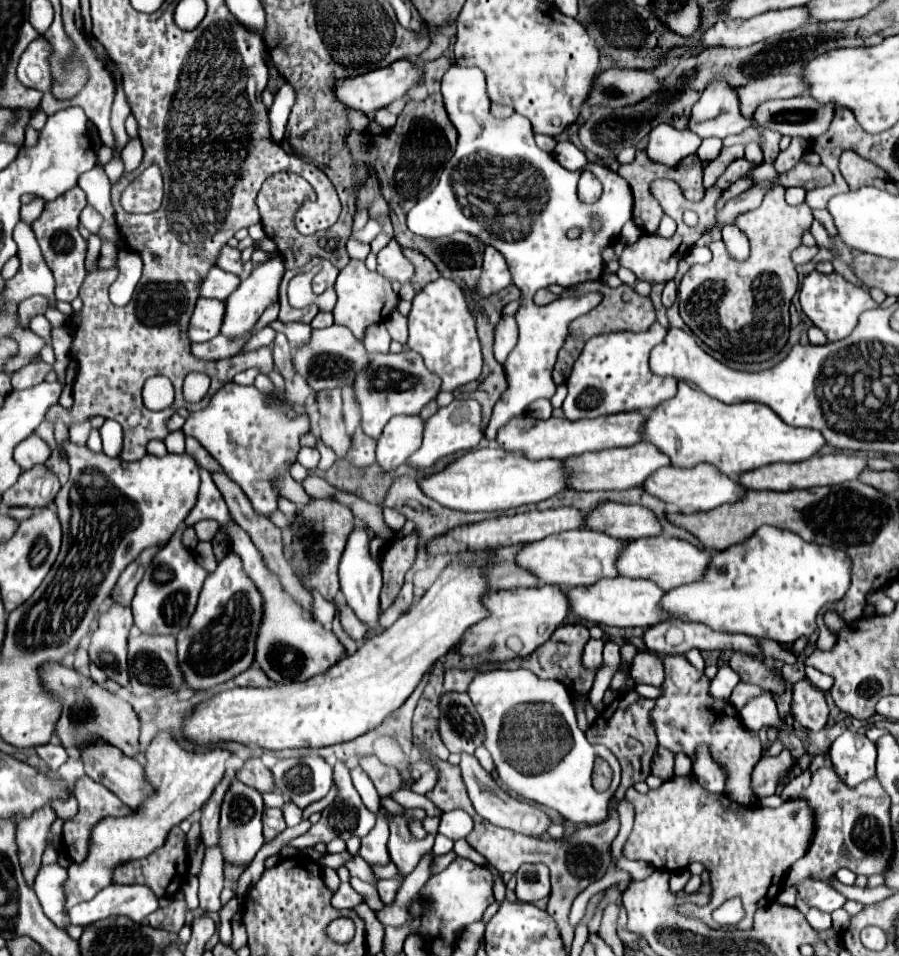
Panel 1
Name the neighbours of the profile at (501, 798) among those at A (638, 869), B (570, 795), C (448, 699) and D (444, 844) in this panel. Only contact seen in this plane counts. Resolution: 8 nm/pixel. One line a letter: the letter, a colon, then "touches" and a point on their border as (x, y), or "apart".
A: apart
B: touches (516, 796)
C: touches (465, 752)
D: apart

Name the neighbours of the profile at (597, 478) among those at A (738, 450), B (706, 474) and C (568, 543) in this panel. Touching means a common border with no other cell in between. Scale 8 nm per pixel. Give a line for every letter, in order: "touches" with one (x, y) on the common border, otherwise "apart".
A: touches (658, 449)
B: touches (655, 472)
C: apart

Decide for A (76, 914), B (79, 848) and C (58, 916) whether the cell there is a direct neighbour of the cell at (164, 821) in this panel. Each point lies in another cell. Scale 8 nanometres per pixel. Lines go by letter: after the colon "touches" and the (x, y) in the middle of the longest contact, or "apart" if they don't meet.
A: touches (86, 900)
B: touches (91, 831)
C: touches (66, 889)

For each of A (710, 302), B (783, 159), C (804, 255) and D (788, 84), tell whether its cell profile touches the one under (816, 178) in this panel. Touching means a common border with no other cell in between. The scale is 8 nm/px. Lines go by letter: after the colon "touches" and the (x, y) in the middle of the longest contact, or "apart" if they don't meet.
A: touches (779, 185)
B: touches (791, 167)
C: apart
D: apart

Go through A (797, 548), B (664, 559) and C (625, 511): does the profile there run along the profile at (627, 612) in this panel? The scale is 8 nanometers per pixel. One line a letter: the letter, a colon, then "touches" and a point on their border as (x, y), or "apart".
A: touches (664, 608)
B: touches (644, 578)
C: apart

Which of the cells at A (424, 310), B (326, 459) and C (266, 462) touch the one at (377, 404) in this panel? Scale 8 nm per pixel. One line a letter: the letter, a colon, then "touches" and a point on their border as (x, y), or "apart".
A: touches (426, 366)
B: apart
C: apart

